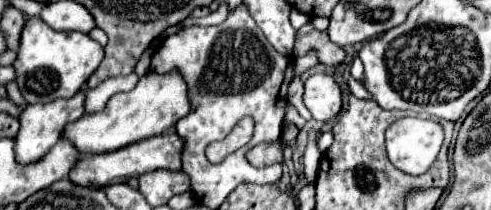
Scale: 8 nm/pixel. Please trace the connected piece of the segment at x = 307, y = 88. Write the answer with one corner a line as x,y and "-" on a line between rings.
312,75
304,83
304,105
316,121
328,121
342,109
342,91
332,75

